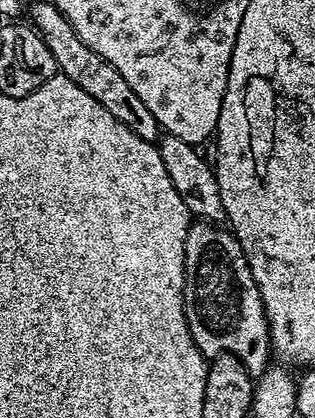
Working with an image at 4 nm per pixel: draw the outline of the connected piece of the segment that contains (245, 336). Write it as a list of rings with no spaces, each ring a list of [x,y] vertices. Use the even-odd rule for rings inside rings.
[[[202,220],[192,221],[185,236],[185,284],[183,285],[183,311],[189,324],[189,332],[202,352],[204,358],[210,360],[218,354],[232,354],[245,364],[252,379],[257,380],[268,373],[267,366],[273,362],[271,349],[271,333],[267,327],[267,317],[263,301],[259,295],[257,284],[251,275],[249,264],[241,252],[241,244],[230,229],[214,222]]]

